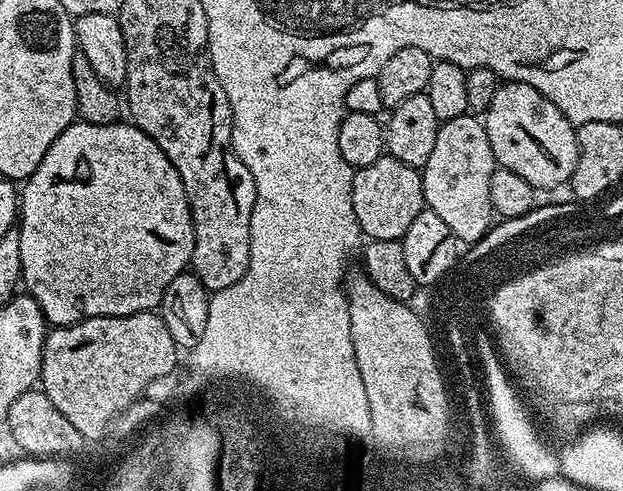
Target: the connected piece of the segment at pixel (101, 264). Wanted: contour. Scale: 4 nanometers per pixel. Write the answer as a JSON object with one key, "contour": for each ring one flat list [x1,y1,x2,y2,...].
{"contour":[[75,120,50,143,50,151,42,155,42,163,23,182,20,193,20,212,18,228,20,230,20,246,22,247,22,278,23,288,27,296,33,297,44,313,45,322,49,326,76,325,88,317,121,317,156,311,160,301,166,295,166,287,174,280,174,275,185,272,189,268,194,251,194,231,192,230,192,212,186,199,186,191,174,163,166,159,162,147,150,139,134,123,117,123,114,125,95,125,82,120]]}

